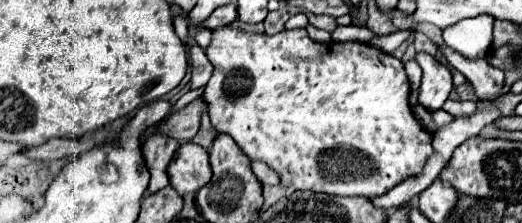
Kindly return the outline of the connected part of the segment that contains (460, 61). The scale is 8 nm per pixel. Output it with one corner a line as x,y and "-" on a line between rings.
440,44
438,50
458,72
464,74
464,78
472,84
478,98
488,100
490,96
500,92
502,82
504,82
504,72
500,68
494,68
492,64
488,64
486,58
468,60
464,56
460,56
456,50
448,48
446,44

